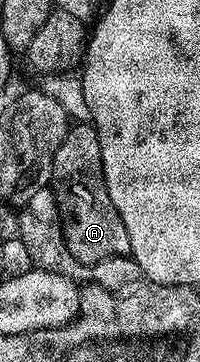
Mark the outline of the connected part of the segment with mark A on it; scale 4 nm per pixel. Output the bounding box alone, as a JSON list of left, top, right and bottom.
[49,123,130,264]

